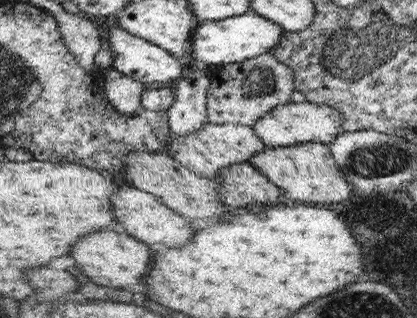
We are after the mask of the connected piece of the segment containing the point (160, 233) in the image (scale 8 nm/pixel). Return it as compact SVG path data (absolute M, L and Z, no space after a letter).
M119 186L110 198L113 218L129 232L133 238L145 244L165 244L165 246L181 246L193 234L192 219L175 213L165 206L155 195L137 190L129 186Z

